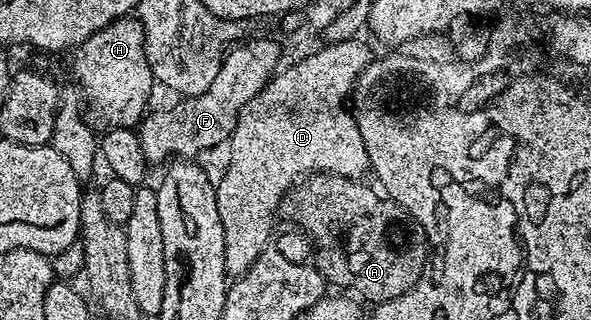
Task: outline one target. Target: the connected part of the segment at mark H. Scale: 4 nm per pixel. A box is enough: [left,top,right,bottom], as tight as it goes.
[72,18,154,133]

